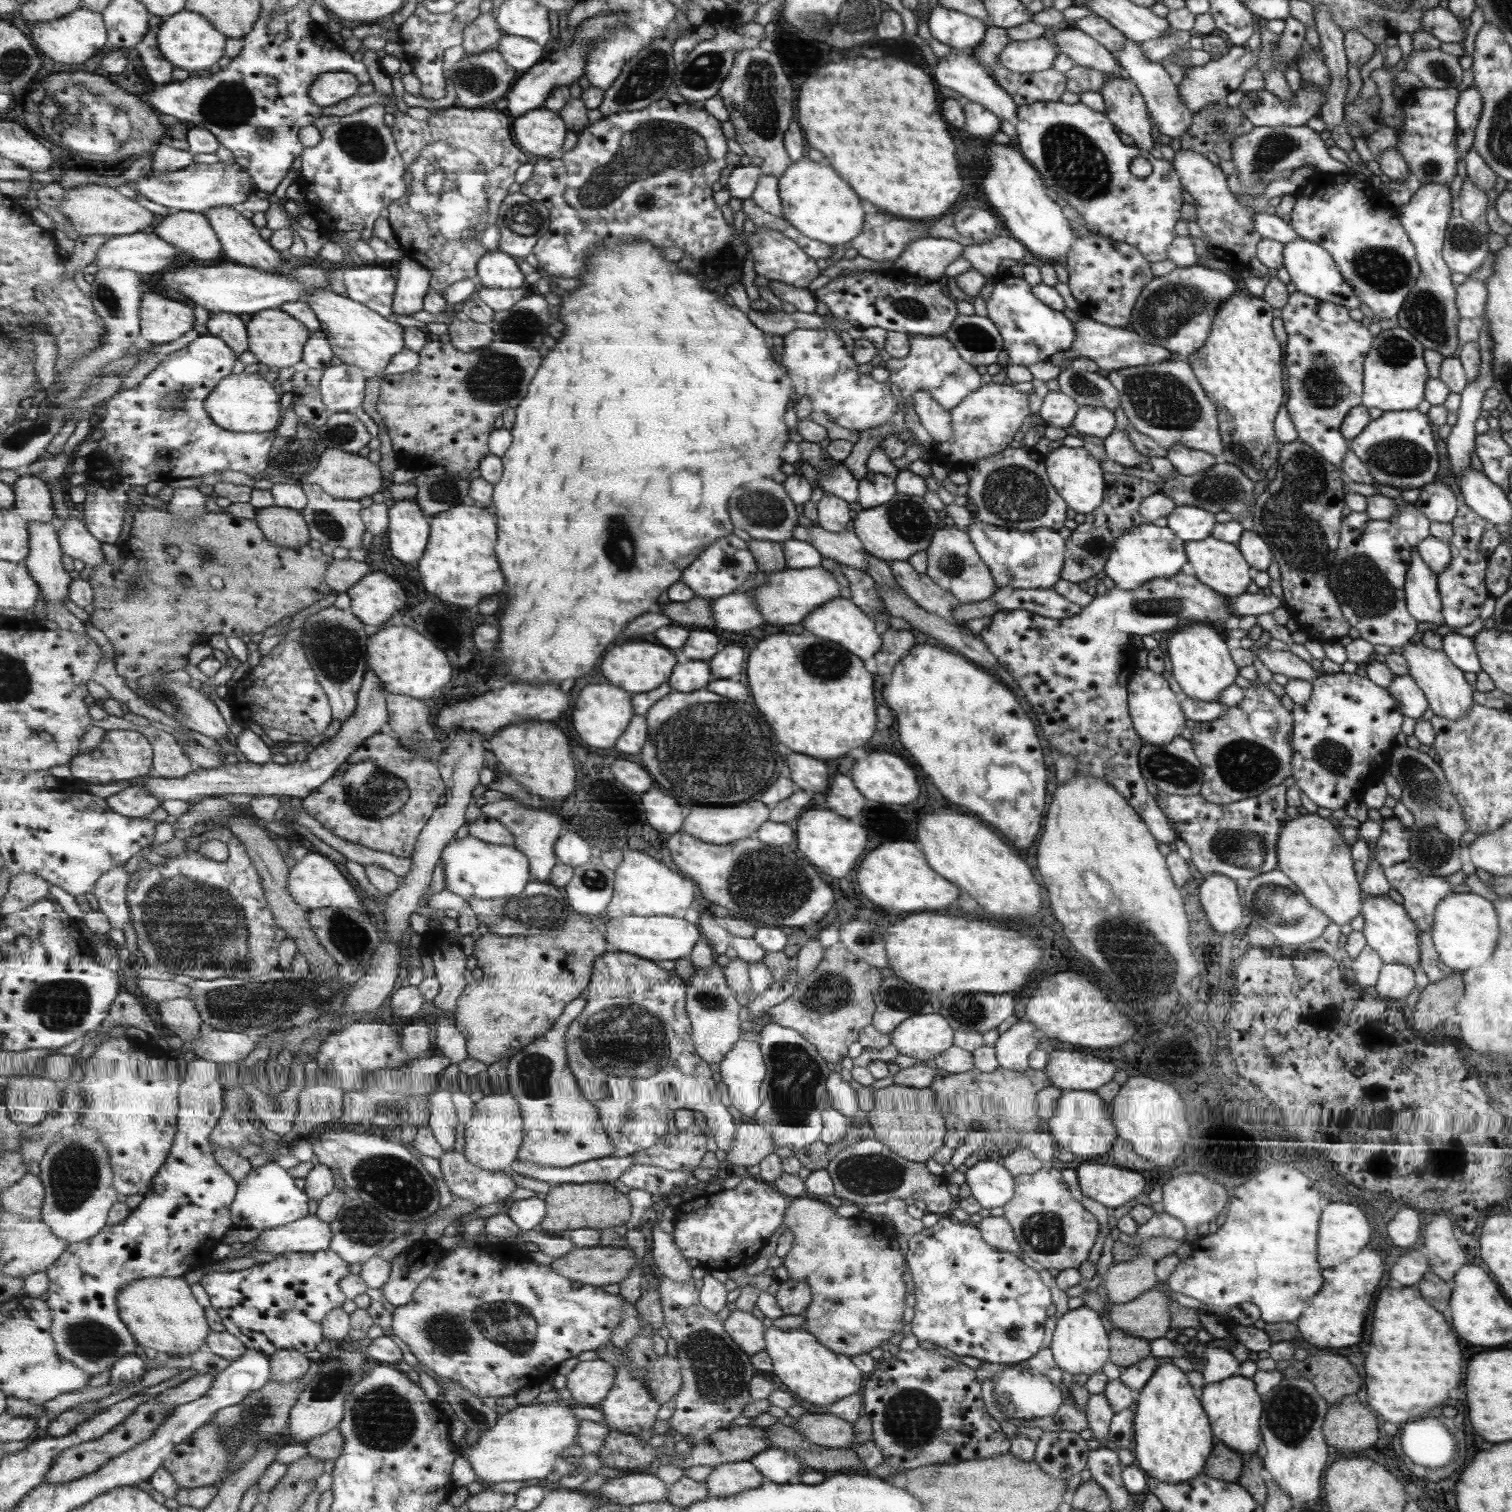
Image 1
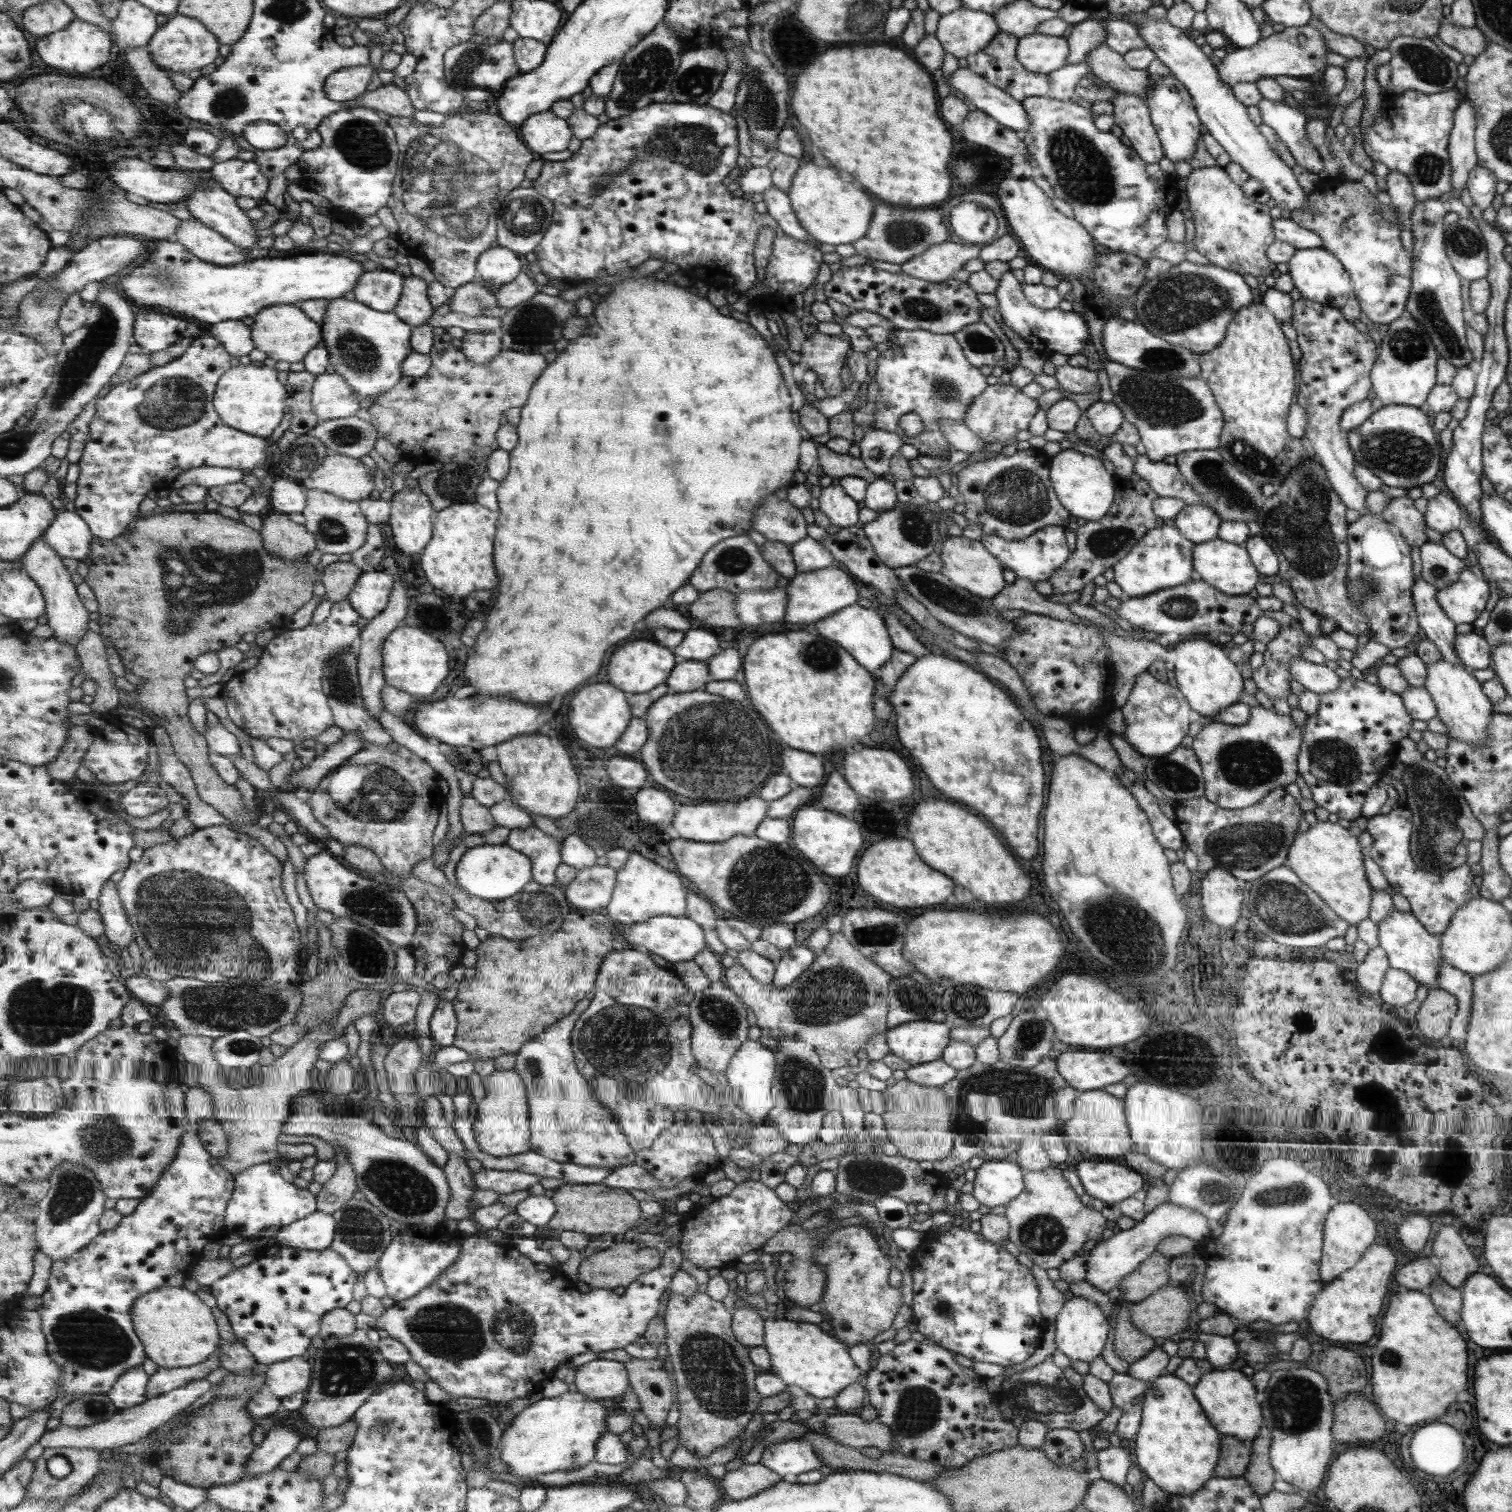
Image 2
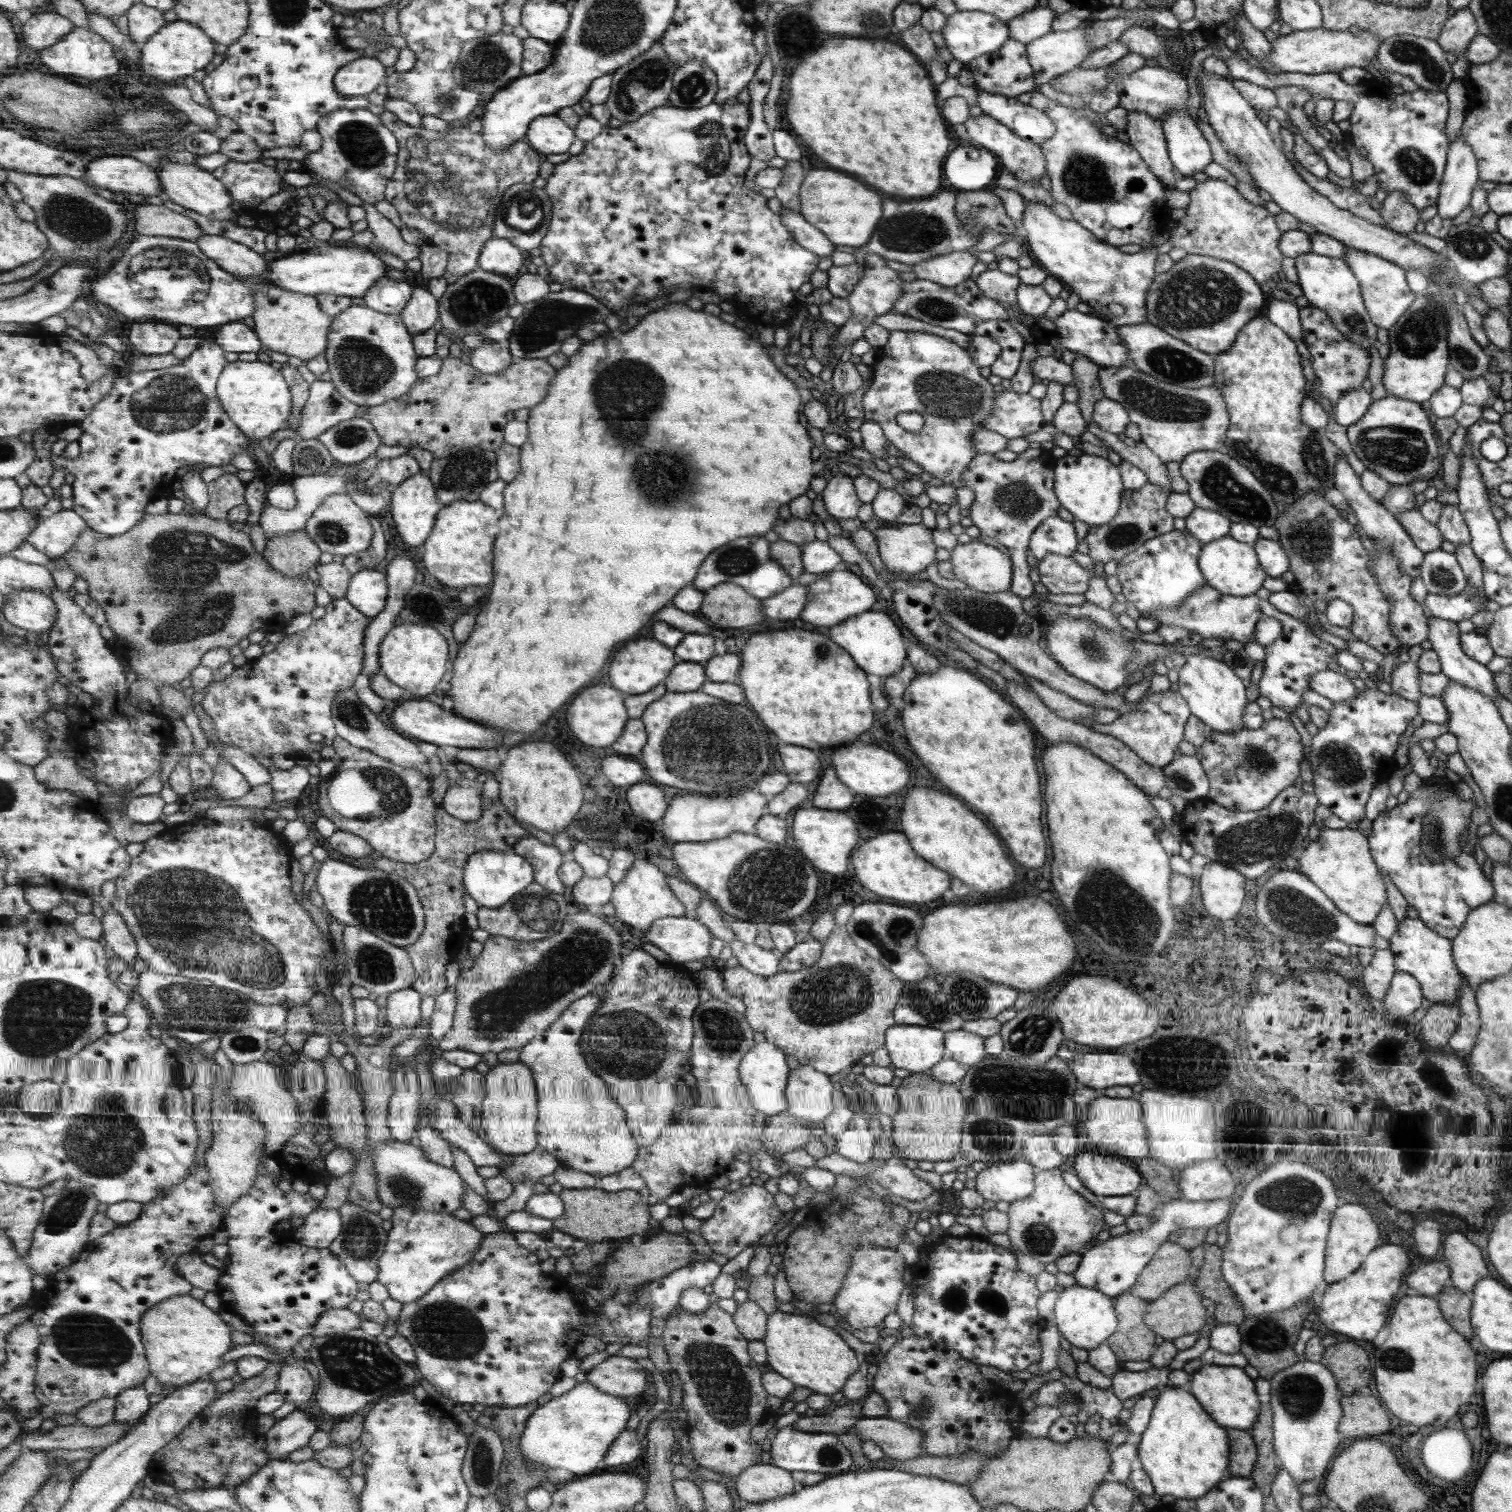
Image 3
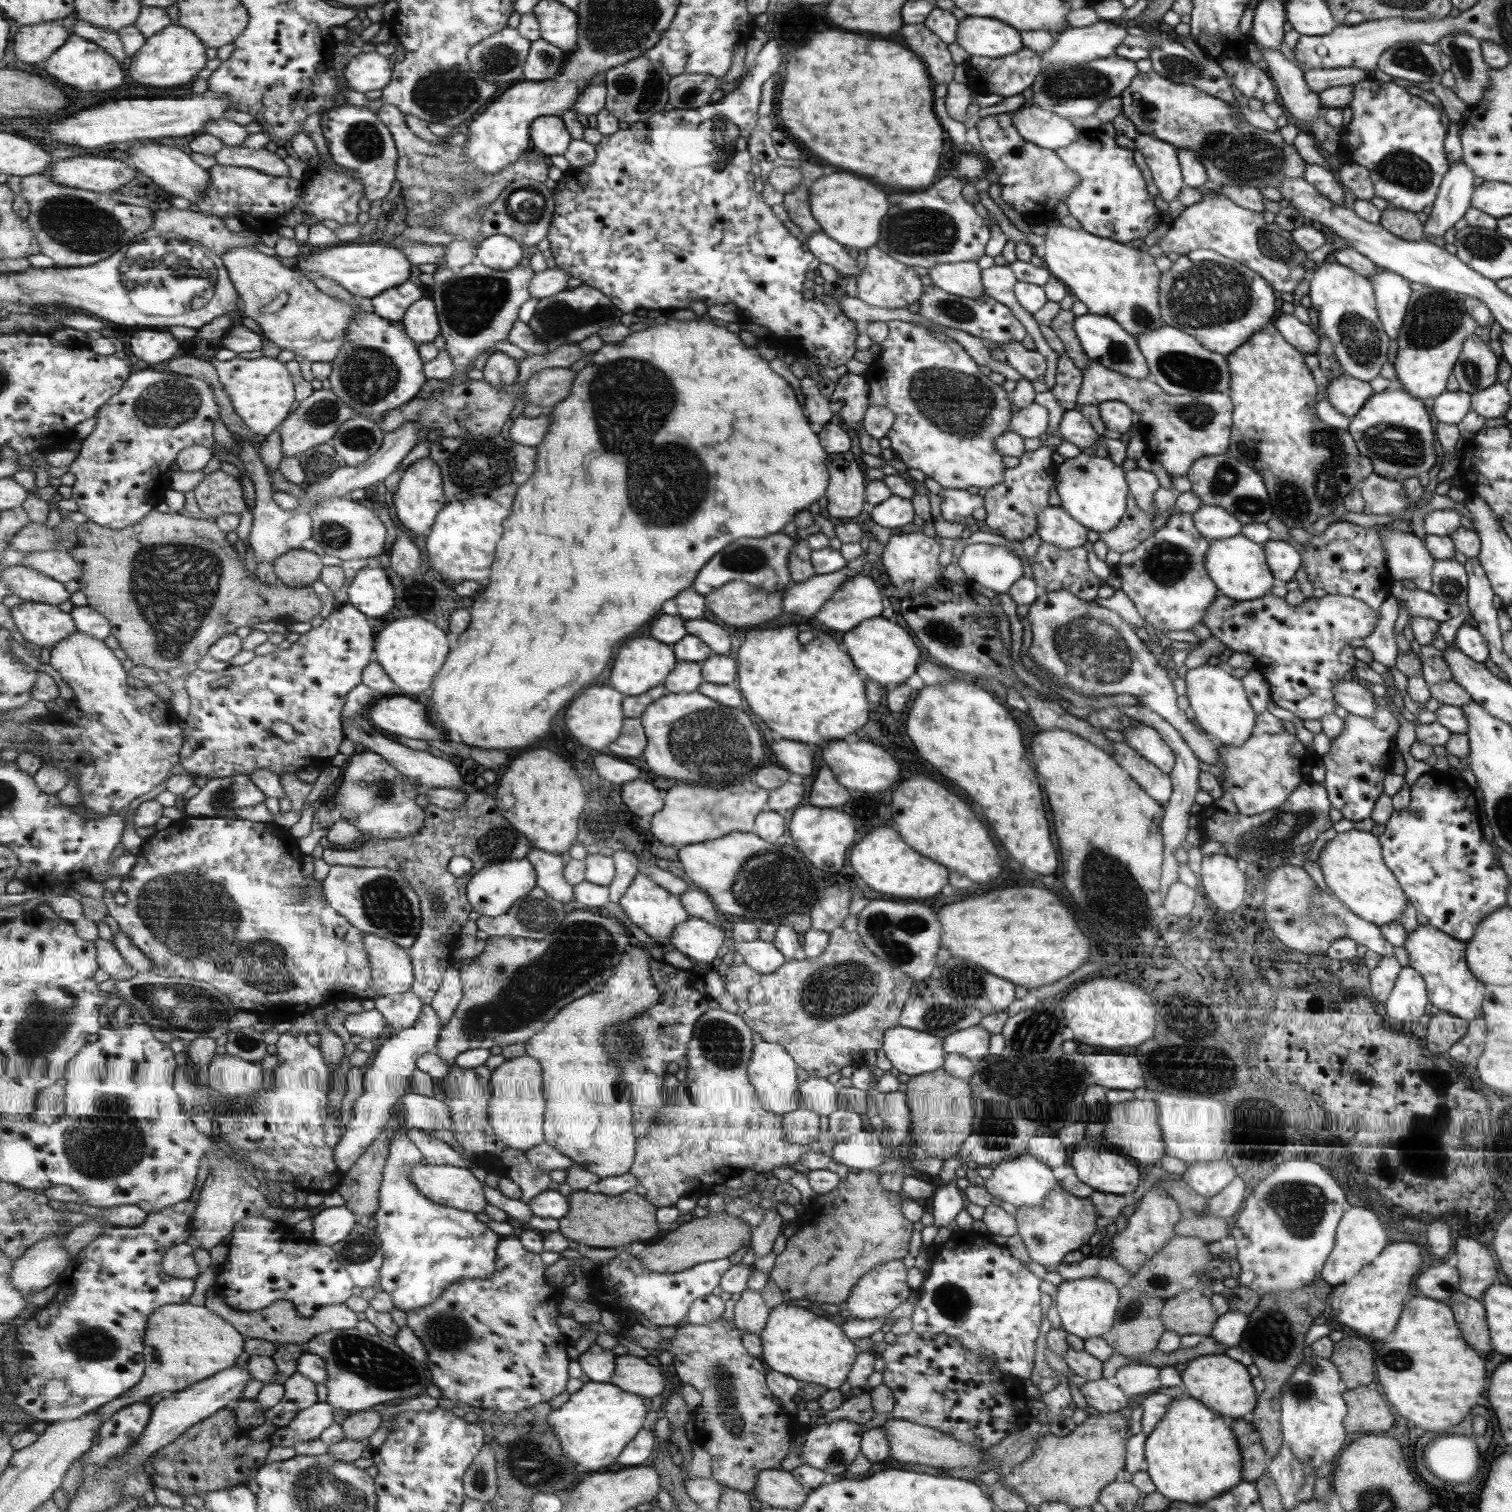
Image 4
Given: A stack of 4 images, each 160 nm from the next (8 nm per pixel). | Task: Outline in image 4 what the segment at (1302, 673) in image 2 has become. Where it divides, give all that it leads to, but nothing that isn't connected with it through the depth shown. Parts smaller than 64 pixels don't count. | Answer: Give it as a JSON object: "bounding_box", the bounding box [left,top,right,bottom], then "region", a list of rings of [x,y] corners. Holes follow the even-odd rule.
{"bounding_box":[1333,681,1377,717],"region":[[[1341,681],[1335,684],[1333,693],[1336,703],[1353,716],[1370,717],[1377,706],[1371,692],[1355,682]]]}

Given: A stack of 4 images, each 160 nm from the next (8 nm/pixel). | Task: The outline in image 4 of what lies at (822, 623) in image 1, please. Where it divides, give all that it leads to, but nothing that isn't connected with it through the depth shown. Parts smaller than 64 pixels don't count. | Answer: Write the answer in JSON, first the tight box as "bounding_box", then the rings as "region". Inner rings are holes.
{"bounding_box":[841,616,919,686],"region":[[[877,616],[861,622],[859,626],[849,632],[842,633],[841,644],[850,653],[850,658],[859,670],[863,670],[871,680],[879,684],[889,684],[889,686],[899,686],[905,683],[907,676],[916,670],[919,660],[919,648],[913,644],[911,636],[897,626],[897,623],[889,622],[889,619]]]}

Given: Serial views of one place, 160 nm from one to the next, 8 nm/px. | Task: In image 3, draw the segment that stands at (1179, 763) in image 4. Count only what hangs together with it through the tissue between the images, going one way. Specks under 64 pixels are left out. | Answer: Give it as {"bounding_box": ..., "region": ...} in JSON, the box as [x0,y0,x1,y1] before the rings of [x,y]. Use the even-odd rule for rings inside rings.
{"bounding_box":[932,587,1134,715],"region":[[[937,587],[932,594],[933,607],[937,609],[939,619],[960,632],[971,642],[994,652],[1001,660],[1015,670],[1034,678],[1045,686],[1062,692],[1078,703],[1092,706],[1094,709],[1109,708],[1117,710],[1119,715],[1133,710],[1134,703],[1124,703],[1123,696],[1107,695],[1091,684],[1082,682],[1067,674],[1045,652],[1041,645],[1043,620],[1028,616],[1021,608],[1022,599],[1010,590],[996,593],[983,593],[969,587],[965,589],[945,589]]]}

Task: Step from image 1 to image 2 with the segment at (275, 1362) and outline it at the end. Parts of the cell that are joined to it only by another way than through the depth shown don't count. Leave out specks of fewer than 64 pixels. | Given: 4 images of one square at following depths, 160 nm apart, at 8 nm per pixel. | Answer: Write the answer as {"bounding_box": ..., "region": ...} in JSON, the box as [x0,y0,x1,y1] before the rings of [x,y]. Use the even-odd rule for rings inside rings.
{"bounding_box":[266,1357,314,1399],"region":[[[293,1357],[268,1365],[267,1373],[266,1385],[280,1399],[309,1390],[314,1378],[312,1360],[302,1357]]]}

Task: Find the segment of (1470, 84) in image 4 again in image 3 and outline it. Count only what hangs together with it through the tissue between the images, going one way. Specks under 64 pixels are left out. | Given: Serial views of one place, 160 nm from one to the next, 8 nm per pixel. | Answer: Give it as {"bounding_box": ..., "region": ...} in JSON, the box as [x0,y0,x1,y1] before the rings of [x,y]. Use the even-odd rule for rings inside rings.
{"bounding_box":[1435,7,1477,66],"region":[[[1463,7],[1456,10],[1454,15],[1449,16],[1435,42],[1444,52],[1455,54],[1457,59],[1464,57],[1469,66],[1465,52],[1470,40],[1477,32],[1477,21],[1474,19],[1473,13],[1468,7]]]}

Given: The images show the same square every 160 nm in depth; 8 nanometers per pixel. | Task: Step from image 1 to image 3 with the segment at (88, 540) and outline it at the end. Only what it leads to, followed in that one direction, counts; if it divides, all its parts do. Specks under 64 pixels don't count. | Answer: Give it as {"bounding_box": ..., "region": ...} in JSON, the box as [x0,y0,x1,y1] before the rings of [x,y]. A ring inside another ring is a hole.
{"bounding_box":[27,509,88,560],"region":[[[62,509],[41,516],[40,523],[27,543],[46,553],[52,560],[63,558],[75,549],[79,537],[88,527],[87,521],[74,509]]]}

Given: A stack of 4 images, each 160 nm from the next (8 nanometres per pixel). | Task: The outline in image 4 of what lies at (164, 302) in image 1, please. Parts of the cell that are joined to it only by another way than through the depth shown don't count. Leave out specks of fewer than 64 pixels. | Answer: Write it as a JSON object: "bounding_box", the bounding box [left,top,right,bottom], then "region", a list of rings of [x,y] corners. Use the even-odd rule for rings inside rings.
{"bounding_box":[131,330,181,367],"region":[[[139,330],[135,332],[131,346],[133,354],[145,363],[151,364],[151,367],[173,360],[173,356],[181,348],[179,339],[168,330]]]}

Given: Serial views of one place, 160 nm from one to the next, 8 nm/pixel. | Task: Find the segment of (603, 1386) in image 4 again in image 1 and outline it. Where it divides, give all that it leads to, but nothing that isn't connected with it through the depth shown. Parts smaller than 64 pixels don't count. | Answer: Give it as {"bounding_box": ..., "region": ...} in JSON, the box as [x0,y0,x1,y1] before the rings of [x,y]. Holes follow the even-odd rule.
{"bounding_box":[460,1400,580,1487],"region":[[[559,1400],[520,1405],[513,1410],[502,1411],[498,1423],[460,1454],[471,1464],[477,1480],[485,1487],[499,1482],[531,1482],[547,1478],[555,1470],[555,1460],[561,1456],[563,1449],[578,1445],[580,1420],[571,1415],[573,1405]]]}

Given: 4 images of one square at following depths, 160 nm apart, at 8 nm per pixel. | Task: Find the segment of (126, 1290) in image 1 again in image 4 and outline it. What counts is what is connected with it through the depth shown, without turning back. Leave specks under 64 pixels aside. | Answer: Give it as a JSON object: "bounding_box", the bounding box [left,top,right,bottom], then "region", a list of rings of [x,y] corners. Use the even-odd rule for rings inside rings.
{"bounding_box":[96,1303,246,1422],"region":[[[191,1303],[159,1308],[147,1323],[145,1341],[146,1371],[142,1381],[125,1395],[96,1410],[104,1422],[122,1408],[150,1398],[153,1394],[167,1395],[185,1390],[192,1384],[233,1367],[237,1358],[246,1351],[246,1337],[235,1328],[234,1324],[204,1305],[195,1306]]]}

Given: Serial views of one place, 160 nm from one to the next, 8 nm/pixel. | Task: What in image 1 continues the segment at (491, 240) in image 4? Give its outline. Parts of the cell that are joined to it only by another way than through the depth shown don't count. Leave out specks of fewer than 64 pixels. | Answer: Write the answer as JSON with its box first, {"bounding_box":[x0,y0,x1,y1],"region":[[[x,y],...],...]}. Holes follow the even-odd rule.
{"bounding_box":[479,250,525,289],"region":[[[501,250],[488,252],[479,261],[479,278],[483,287],[517,289],[525,286],[525,274],[519,268],[520,259]]]}

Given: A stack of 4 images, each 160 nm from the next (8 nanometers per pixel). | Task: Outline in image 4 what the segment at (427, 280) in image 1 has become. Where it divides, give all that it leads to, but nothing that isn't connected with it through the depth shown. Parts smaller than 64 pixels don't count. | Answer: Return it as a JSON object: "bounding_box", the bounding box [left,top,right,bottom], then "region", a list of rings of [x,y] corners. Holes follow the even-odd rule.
{"bounding_box":[402,297,442,346],"region":[[[423,297],[414,302],[402,321],[407,334],[418,346],[433,343],[442,331],[438,308],[431,297]]]}

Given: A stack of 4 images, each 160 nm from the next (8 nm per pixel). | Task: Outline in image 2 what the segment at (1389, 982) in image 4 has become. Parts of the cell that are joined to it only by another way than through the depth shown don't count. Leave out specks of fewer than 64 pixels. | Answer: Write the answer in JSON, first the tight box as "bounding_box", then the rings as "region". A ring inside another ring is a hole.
{"bounding_box":[1356,946,1389,994],"region":[[[1379,946],[1370,948],[1361,964],[1356,966],[1356,980],[1359,986],[1371,994],[1377,994],[1385,970],[1389,968],[1385,952]]]}

